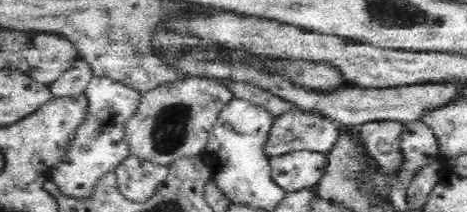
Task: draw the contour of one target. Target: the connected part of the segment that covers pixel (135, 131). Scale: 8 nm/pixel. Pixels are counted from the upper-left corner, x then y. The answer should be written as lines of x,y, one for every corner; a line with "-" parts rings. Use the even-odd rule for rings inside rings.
189,76
184,80
160,85
159,88
141,96
137,111
129,117
129,121
123,127
122,139
127,144
129,153
157,165
168,166
179,158
203,155
220,111
233,98
233,92
215,78

